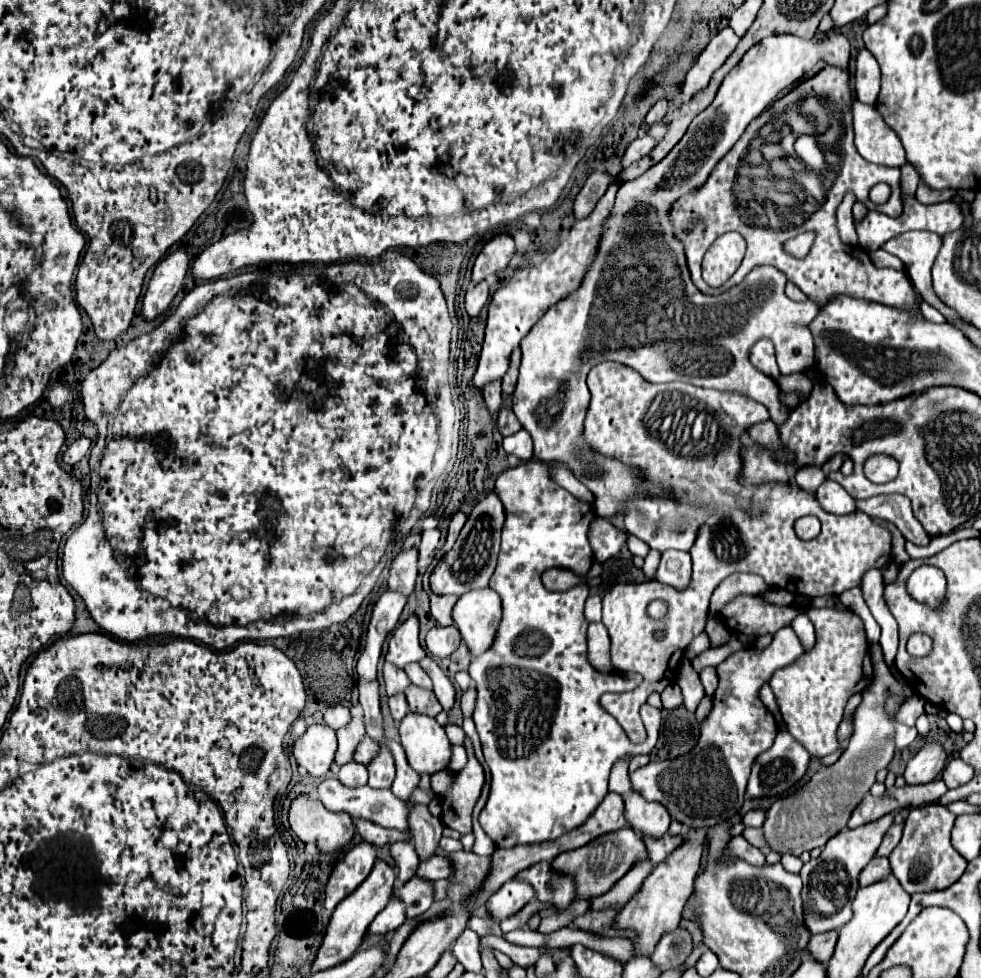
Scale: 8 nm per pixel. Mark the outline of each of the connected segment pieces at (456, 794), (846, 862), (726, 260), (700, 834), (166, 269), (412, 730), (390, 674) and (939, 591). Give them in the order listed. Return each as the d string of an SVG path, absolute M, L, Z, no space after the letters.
M469 737L465 739L465 749L469 753L469 761L467 761L465 769L459 771L459 777L455 779L453 787L441 799L443 823L447 827L457 829L459 833L471 833L473 831L471 813L473 813L473 807L475 807L475 803L481 795L483 783L485 783L485 771L473 755L473 747L471 747Z
M899 807L893 813L887 813L883 819L867 823L857 829L843 829L835 837L827 841L821 855L817 859L811 859L801 869L803 879L803 911L805 911L805 923L809 931L825 933L831 929L841 929L845 923L851 921L853 909L851 903L855 899L855 893L859 889L859 873L865 869L865 865L875 857L875 851L879 849L887 829L893 825L895 815L903 813L907 807Z
M725 233L703 257L703 279L711 287L721 287L739 267L745 255L745 239L739 233Z
M691 831L689 839L677 851L673 851L673 855L669 855L663 863L653 867L651 875L643 881L641 889L631 897L631 901L619 913L619 927L635 927L635 931L639 931L639 939L635 939L635 943L643 943L643 947L647 947L643 955L653 951L653 947L657 945L663 933L679 927L681 911L687 899L691 897L693 881L699 871L703 839L705 839L705 831Z
M177 247L155 267L147 293L143 297L143 315L147 321L161 315L169 307L173 297L181 291L189 269L189 261L189 249Z
M407 713L399 723L399 735L407 761L419 775L433 775L449 767L451 743L445 735L445 729L435 719Z
M389 663L383 665L383 677L385 677L385 685L387 685L387 695L389 697L393 697L397 693L405 693L405 689L411 685L407 673L399 671L397 667L391 667Z
M923 565L916 569L906 581L907 592L919 603L929 605L931 609L941 607L945 601L945 575L937 567Z

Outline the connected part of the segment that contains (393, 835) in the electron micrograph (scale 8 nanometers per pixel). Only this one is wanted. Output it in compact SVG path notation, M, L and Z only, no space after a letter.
M365 819L357 821L357 833L361 835L361 839L365 843L371 843L375 847L383 847L385 843L395 843L395 841L403 841L403 835L399 835L399 831L389 831L385 827L379 827L375 823L367 823Z

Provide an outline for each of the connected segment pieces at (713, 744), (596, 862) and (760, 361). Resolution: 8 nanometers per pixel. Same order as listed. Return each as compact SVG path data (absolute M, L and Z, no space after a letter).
M787 625L781 627L765 649L741 649L717 665L719 687L713 695L713 707L701 721L697 745L677 757L665 761L651 761L649 765L631 773L631 785L647 801L661 803L671 819L689 829L709 829L739 813L745 799L745 785L757 755L767 751L779 729L775 717L759 699L759 691L769 683L771 675L795 663L805 653L799 637Z
M623 827L619 831L605 833L579 849L557 855L551 865L553 865L553 871L557 871L557 873L561 873L561 871L573 873L575 885L579 891L579 899L583 899L583 897L589 899L589 897L599 897L599 895L607 893L635 863L645 861L645 859L647 859L645 843L639 839L639 835L635 835L635 831L631 831L631 827Z
M759 339L751 349L749 349L749 361L763 371L765 375L769 375L771 379L777 377L777 369L773 365L773 343L771 339Z

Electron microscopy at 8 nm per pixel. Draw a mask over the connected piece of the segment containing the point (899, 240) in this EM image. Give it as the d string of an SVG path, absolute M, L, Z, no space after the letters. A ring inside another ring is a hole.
M907 231L907 233L901 233L901 235L893 237L893 239L889 239L889 241L883 245L885 251L897 255L897 257L905 263L907 275L911 277L913 285L919 289L919 293L921 293L923 299L927 301L927 303L923 301L921 313L923 313L929 321L933 321L933 323L945 323L945 321L951 321L951 319L959 319L959 315L957 315L955 311L951 311L951 307L945 307L945 303L941 303L941 299L935 295L935 291L933 291L933 287L931 287L931 267L933 267L933 263L935 263L935 257L939 255L941 245L943 245L941 235L931 233L931 231ZM937 309L939 309L945 317L943 317Z

